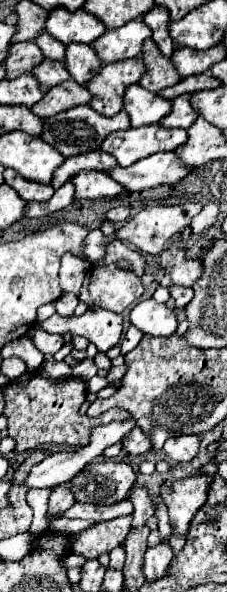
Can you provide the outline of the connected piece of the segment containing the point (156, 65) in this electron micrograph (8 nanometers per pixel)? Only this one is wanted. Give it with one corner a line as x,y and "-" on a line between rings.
147,38
143,42
143,52
141,52
141,58
147,66
147,72
141,76
139,84
149,90
149,92
159,92
167,86
173,86
179,82
179,74
175,72
173,64
171,64
171,58
163,56
157,46
151,42
151,38

